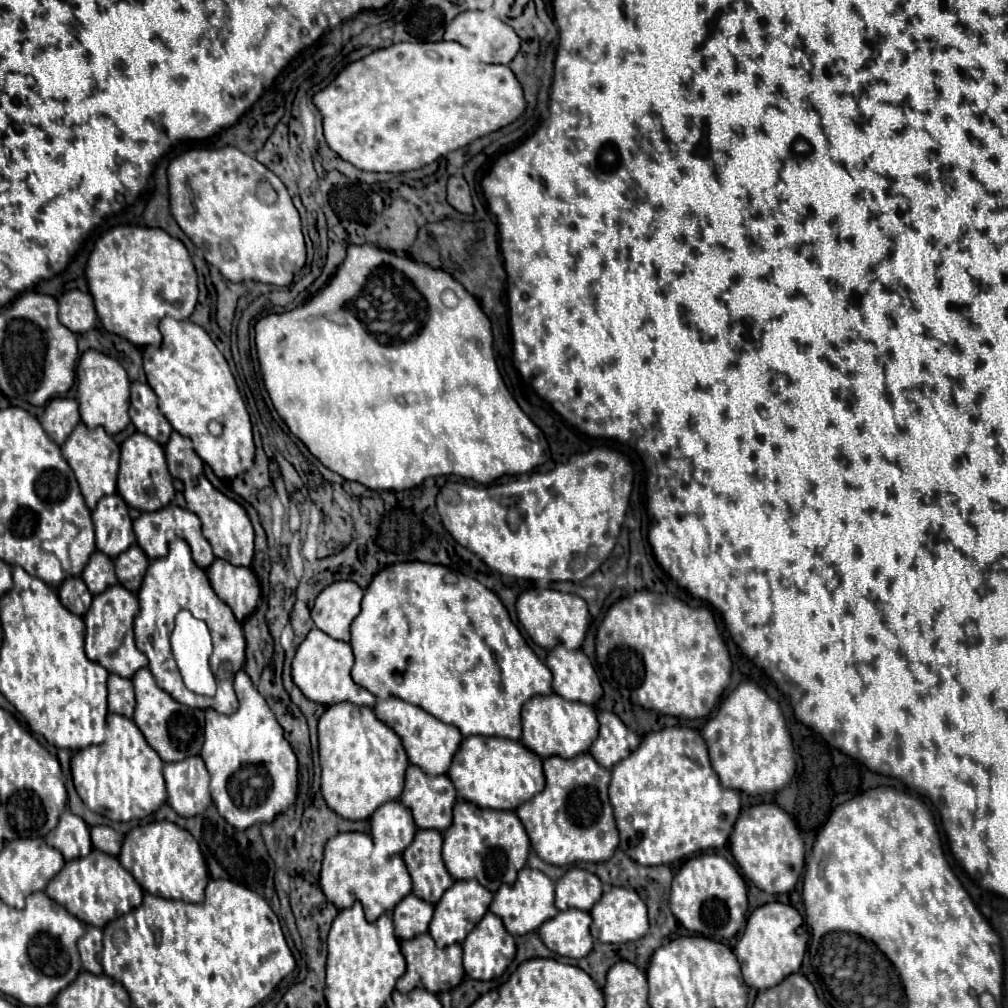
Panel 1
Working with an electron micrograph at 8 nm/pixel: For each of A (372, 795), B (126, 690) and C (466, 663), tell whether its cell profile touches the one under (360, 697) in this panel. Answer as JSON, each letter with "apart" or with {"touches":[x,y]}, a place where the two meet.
{"A":{"touches":[351,703]},"B":"apart","C":{"touches":[353,678]}}

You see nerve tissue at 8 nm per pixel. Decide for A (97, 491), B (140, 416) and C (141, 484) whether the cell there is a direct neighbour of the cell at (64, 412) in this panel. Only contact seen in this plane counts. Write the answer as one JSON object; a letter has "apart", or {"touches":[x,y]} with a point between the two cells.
{"A":{"touches":[69,434]},"B":"apart","C":"apart"}

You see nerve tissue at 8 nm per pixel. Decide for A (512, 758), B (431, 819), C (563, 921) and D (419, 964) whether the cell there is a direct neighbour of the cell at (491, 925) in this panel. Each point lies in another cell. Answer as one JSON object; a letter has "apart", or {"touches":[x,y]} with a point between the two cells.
{"A":"apart","B":"apart","C":"apart","D":{"touches":[462,960]}}

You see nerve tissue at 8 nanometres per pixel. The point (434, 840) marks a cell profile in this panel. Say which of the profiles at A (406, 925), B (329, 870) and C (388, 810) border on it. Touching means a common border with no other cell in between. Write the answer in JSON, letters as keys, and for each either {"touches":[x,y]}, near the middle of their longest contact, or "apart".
{"A":{"touches":[422,899]},"B":{"touches":[408,872]},"C":{"touches":[411,842]}}

